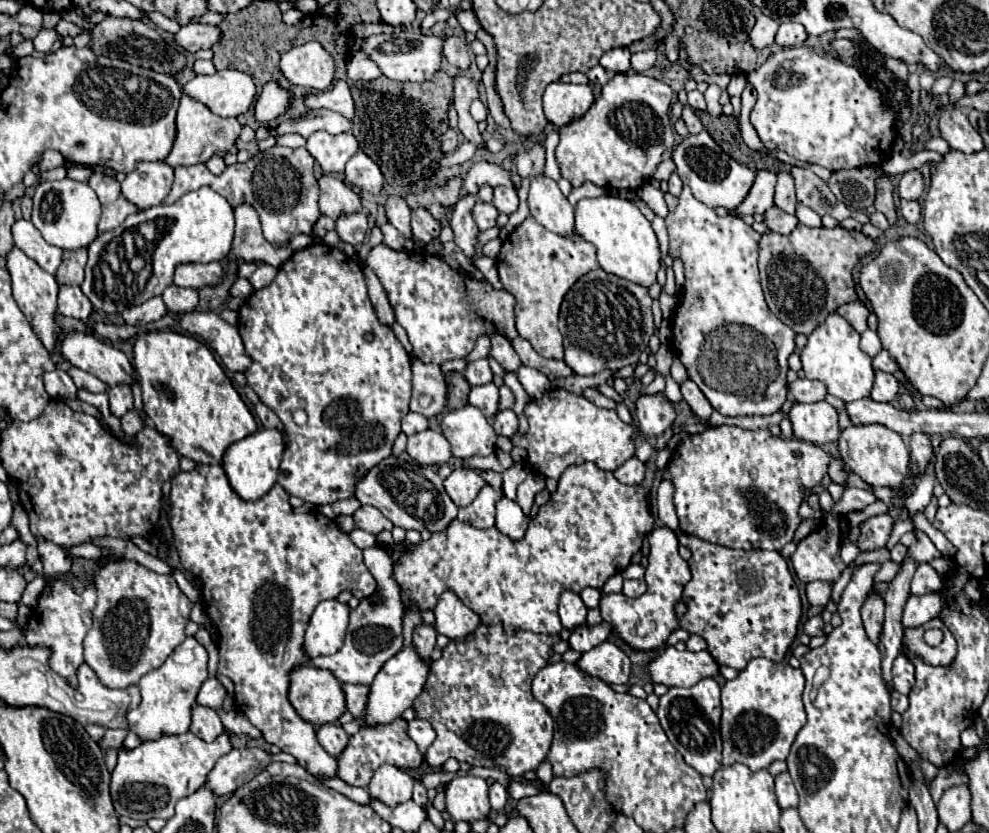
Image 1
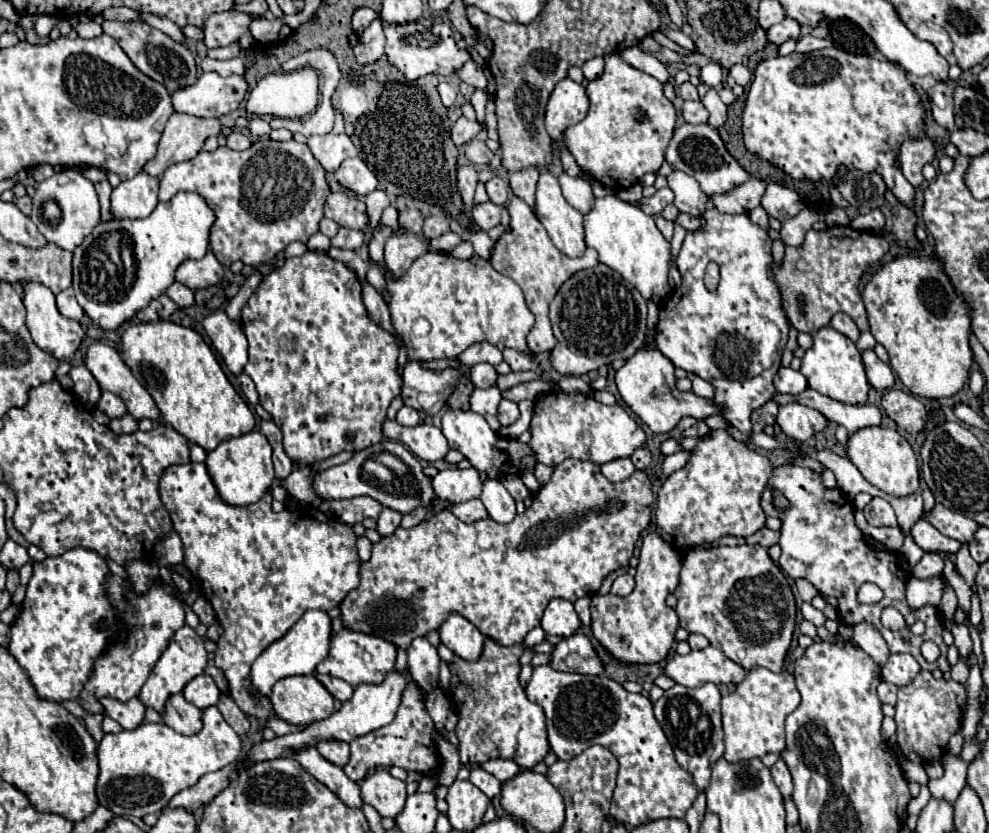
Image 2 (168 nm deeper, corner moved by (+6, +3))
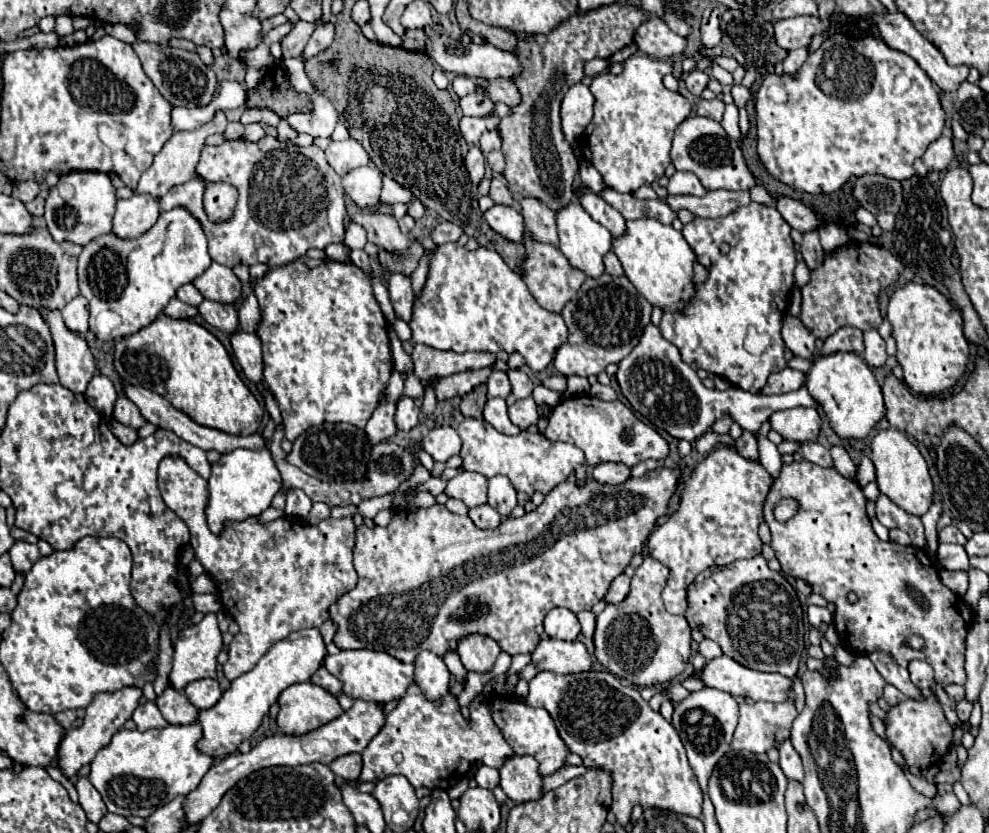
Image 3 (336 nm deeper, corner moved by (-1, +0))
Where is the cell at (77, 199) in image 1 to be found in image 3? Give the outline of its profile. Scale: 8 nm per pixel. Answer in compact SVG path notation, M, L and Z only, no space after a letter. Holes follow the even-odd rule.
M70 172L60 176L58 184L50 188L46 198L46 212L44 220L48 232L56 242L72 242L78 246L88 244L96 236L108 234L112 230L112 216L116 206L116 190L102 172Z

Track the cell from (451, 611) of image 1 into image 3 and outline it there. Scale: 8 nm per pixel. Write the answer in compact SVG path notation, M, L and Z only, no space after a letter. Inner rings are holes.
M468 634L458 642L456 652L458 652L466 670L488 672L488 670L492 670L498 654L502 650L500 650L498 642L494 642L490 636Z

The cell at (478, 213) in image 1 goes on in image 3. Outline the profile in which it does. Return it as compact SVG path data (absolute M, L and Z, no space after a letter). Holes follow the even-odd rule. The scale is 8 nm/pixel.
M496 204L496 206L492 206L490 210L484 212L484 220L500 236L504 236L504 238L508 238L512 242L520 242L522 240L524 220L522 220L522 214L516 208Z

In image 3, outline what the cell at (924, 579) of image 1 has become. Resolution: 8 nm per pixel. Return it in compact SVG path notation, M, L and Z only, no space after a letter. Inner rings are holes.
M940 544L938 556L936 556L936 566L940 570L968 570L970 568L968 554L958 544Z

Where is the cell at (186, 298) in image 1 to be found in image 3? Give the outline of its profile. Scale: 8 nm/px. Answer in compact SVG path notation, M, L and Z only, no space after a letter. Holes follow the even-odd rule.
M184 284L180 290L178 290L178 294L176 294L182 302L186 302L186 304L190 304L190 306L198 306L204 298L202 298L202 294L192 286L192 284Z

